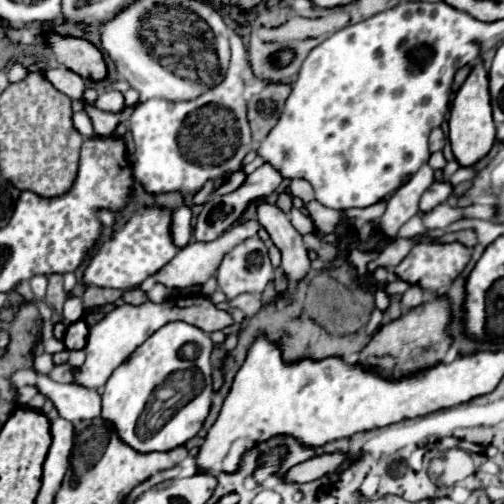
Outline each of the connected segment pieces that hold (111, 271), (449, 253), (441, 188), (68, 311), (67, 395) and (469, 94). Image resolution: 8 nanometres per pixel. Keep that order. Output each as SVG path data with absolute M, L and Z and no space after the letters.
M144 208L142 212L134 214L120 230L112 232L112 236L102 238L96 246L96 252L86 262L82 282L86 286L100 286L100 288L118 288L118 290L132 290L138 288L142 280L158 272L164 264L168 264L178 248L172 242L170 234L172 226L172 212L168 208Z
M418 242L410 254L394 268L394 272L410 282L410 284L420 284L424 290L434 288L438 290L438 286L448 284L450 280L457 278L465 269L471 259L472 251L466 248L459 242L446 243L446 244L428 244L428 242Z
M434 182L434 184L422 194L422 198L420 198L420 210L422 210L422 212L428 212L428 210L432 210L434 206L446 202L446 198L450 196L450 192L452 192L452 186L450 186L448 182Z
M70 296L64 304L64 320L66 322L78 322L78 320L82 320L82 316L84 316L82 300L76 296Z
M16 370L10 376L10 382L16 388L22 388L26 384L34 384L44 396L48 396L54 402L60 416L70 422L92 420L92 418L100 418L100 414L102 414L100 394L96 390L86 388L86 386L56 384L48 376L38 376L32 370Z
M480 58L462 88L456 92L456 98L452 102L452 112L450 112L450 142L452 142L452 152L456 160L462 166L472 166L480 158L484 158L490 148L494 146L494 118L492 118L492 106L490 106L490 82L488 82L488 70L484 66L484 60Z

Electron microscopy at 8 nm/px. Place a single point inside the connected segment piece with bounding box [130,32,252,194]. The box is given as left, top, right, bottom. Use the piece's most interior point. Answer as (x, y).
(179, 146)

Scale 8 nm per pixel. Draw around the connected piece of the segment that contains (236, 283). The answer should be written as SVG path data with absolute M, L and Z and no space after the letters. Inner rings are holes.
M248 238L242 244L234 246L224 256L216 278L218 278L218 290L222 290L228 298L236 298L238 294L244 294L244 292L260 294L260 292L264 292L264 288L270 282L274 284L276 292L284 292L288 288L288 278L284 276L284 272L276 274L276 268L272 266L272 262L268 258L268 248L264 246L264 242L260 238Z

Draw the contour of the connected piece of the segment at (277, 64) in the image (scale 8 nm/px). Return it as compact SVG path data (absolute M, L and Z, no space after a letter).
M282 48L282 50L278 50L278 52L274 52L270 58L268 58L268 62L270 62L270 66L272 68L284 68L284 66L288 66L292 60L294 60L294 50L292 48Z

